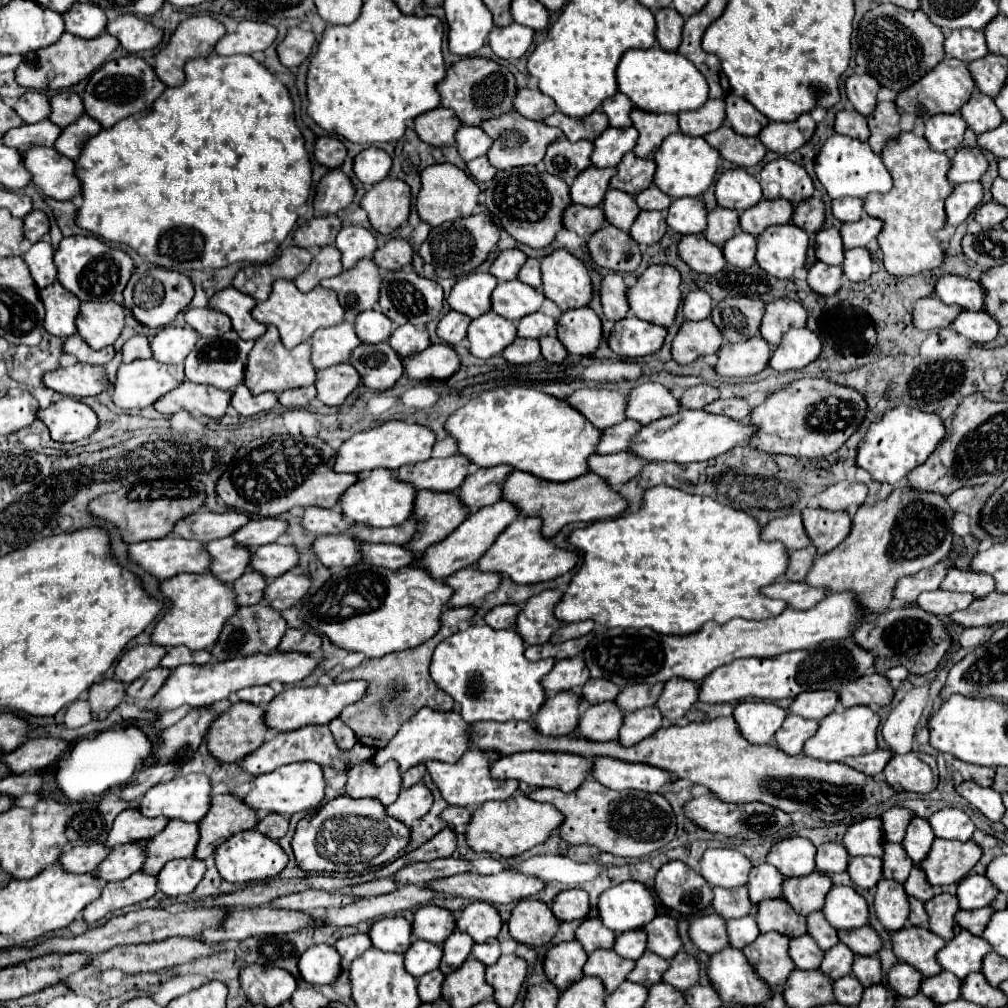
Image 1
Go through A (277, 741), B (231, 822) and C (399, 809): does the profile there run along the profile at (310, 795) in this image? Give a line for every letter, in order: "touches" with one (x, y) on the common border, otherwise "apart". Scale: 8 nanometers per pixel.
A: touches (288, 764)
B: touches (250, 807)
C: apart

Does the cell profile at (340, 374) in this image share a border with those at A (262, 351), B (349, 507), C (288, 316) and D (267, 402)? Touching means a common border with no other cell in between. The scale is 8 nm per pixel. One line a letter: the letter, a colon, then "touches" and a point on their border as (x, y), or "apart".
A: touches (316, 377)
B: apart
C: apart
D: apart

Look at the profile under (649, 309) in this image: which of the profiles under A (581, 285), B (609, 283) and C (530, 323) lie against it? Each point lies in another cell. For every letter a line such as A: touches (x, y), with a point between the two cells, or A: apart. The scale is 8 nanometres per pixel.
A: apart
B: touches (627, 299)
C: apart

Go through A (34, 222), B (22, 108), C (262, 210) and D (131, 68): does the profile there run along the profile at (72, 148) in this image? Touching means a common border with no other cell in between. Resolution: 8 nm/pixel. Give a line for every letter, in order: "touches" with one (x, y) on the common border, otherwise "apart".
A: apart
B: apart
C: touches (86, 142)
D: touches (94, 119)

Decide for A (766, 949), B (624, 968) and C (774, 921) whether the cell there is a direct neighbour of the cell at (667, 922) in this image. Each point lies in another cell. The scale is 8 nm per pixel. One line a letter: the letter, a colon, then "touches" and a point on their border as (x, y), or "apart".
A: apart
B: apart
C: apart

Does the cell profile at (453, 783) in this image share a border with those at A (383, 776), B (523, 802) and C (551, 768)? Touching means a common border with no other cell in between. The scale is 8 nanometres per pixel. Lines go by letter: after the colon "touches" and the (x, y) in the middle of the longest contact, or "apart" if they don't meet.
A: apart
B: touches (495, 800)
C: touches (498, 778)

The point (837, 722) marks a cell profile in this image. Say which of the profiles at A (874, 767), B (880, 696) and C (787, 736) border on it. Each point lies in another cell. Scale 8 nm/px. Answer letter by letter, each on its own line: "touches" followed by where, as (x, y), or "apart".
A: touches (858, 754)
B: touches (859, 705)
C: touches (809, 737)

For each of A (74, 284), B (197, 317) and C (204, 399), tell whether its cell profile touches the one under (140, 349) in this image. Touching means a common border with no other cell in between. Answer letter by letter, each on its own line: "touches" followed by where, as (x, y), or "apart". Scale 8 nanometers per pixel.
A: apart
B: apart
C: apart

